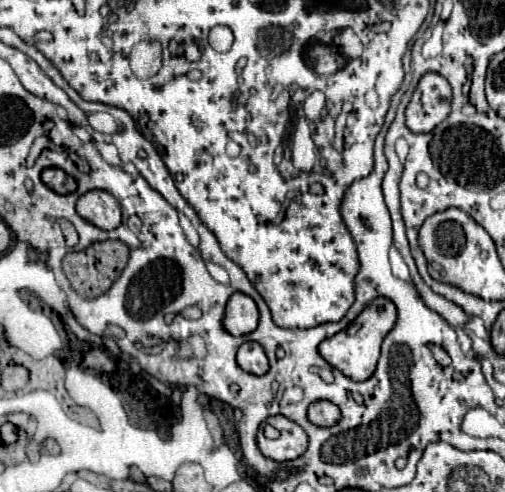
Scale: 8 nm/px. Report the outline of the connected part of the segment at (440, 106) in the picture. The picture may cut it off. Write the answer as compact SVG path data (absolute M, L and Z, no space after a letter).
M427 72L407 106L407 128L415 134L431 132L449 116L451 108L451 86L435 72Z

